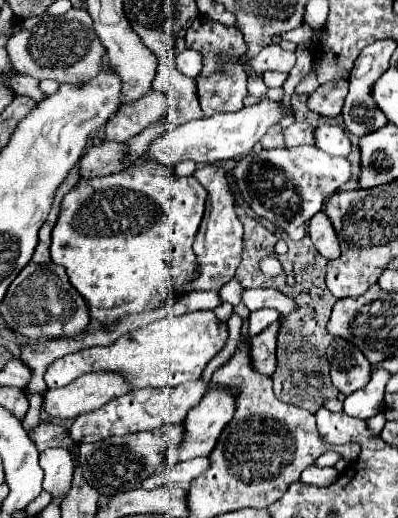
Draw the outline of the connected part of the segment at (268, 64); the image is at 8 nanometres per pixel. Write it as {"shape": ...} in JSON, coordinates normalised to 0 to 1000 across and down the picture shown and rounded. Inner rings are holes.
{"shape":[[[701,87],[666,91],[641,114],[631,114],[631,125],[641,129],[641,141],[666,141],[666,137],[706,137],[726,141],[741,129],[741,102],[711,98]]]}

